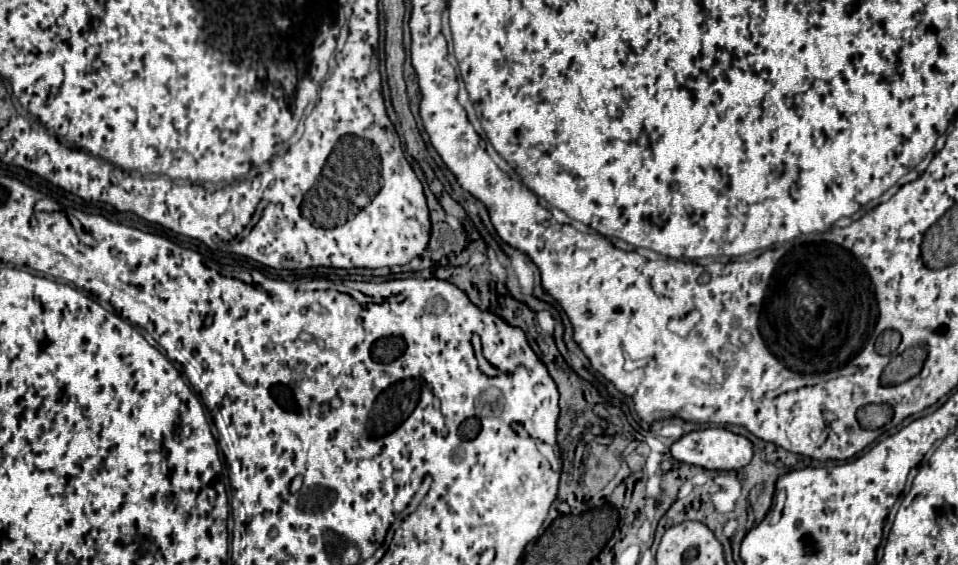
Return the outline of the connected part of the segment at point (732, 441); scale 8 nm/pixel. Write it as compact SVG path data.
M707 428L707 430L695 430L673 442L671 456L677 462L701 466L705 470L723 470L723 472L737 472L745 468L753 456L753 445L743 436L737 436L725 428Z

